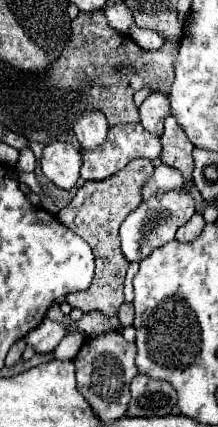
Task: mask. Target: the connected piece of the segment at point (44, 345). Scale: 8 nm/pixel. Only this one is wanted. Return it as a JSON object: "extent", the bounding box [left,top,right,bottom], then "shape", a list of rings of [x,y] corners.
{"extent":[26,317,68,355],"shape":[[[45,317],[42,325],[38,325],[32,333],[28,333],[26,343],[34,347],[34,353],[38,355],[52,352],[66,335],[68,323],[58,323]]]}

